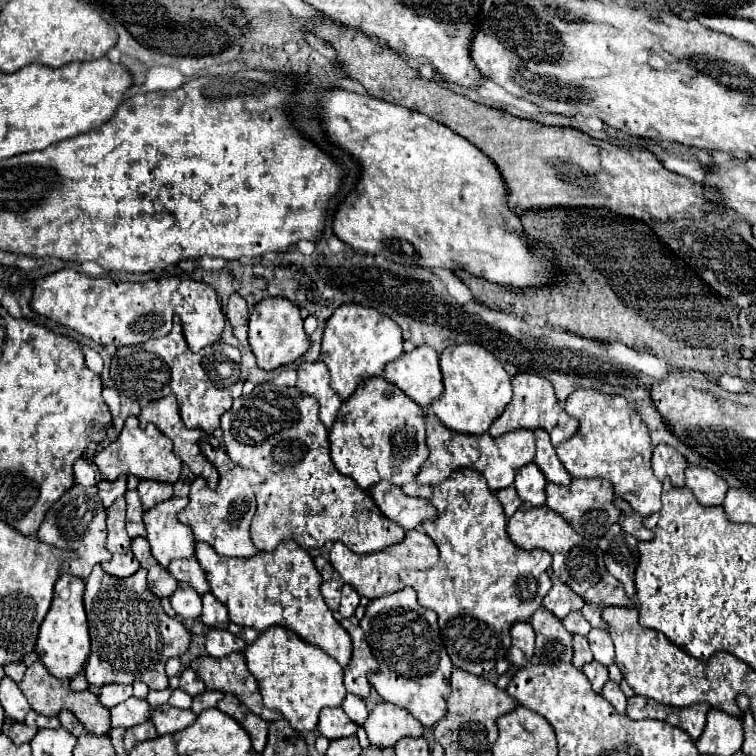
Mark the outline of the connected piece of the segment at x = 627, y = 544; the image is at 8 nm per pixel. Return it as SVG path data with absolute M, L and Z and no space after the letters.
M617 523L609 529L609 533L599 541L599 547L605 553L605 567L607 571L619 579L625 587L625 593L635 599L637 589L633 583L635 567L639 563L639 549L637 539L629 533L625 533Z

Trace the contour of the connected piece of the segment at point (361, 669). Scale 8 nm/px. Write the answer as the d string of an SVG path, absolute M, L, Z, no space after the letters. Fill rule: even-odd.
M351 615L347 619L341 619L341 625L343 625L343 629L347 629L347 633L353 639L353 659L345 667L345 689L347 689L347 693L367 699L371 693L367 675L377 671L377 661L359 627L359 619L355 615Z

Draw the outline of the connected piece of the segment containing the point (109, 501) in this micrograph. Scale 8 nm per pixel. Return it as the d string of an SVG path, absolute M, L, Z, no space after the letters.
M123 475L123 477L115 479L115 481L103 479L103 481L99 481L97 487L99 487L99 497L101 497L103 505L105 505L105 507L111 507L117 497L125 495L125 491L127 491L127 477Z

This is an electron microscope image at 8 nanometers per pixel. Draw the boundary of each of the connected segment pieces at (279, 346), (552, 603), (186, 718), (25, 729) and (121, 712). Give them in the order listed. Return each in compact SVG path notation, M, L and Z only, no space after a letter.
M267 297L257 303L249 317L249 345L261 369L277 369L299 359L309 349L309 337L303 331L299 307L283 297Z
M549 569L549 575L551 575L551 581L553 581L553 587L551 591L545 595L543 599L543 607L547 611L551 611L557 619L563 619L567 617L571 611L579 611L583 607L583 599L573 593L565 583L561 583Z
M165 703L153 711L151 721L157 733L165 735L165 733L175 733L175 731L189 727L195 721L195 715L191 709L179 709L179 707L171 707Z
M13 723L11 729L9 729L9 737L13 743L21 745L21 743L29 743L33 739L33 735L37 733L35 727L29 727L25 723Z
M131 697L125 703L119 703L111 709L111 727L129 729L133 725L141 725L149 719L149 703L147 699Z

